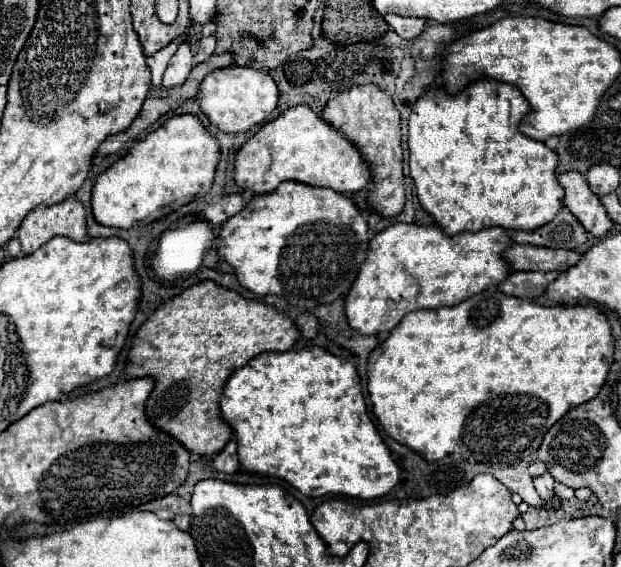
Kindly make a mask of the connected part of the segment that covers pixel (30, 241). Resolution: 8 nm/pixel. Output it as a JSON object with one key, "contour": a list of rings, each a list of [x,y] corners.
{"contour":[[[66,198],[54,206],[40,206],[24,218],[18,230],[24,254],[32,254],[54,236],[66,236],[74,242],[86,240],[86,214],[82,202]]]}

